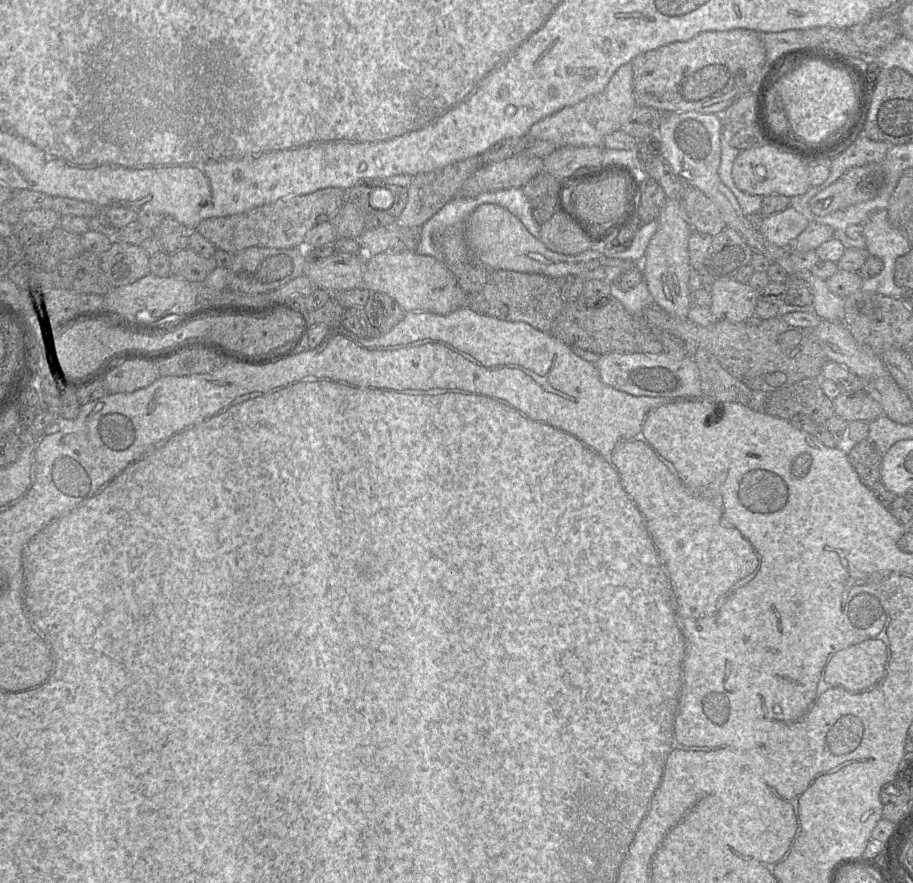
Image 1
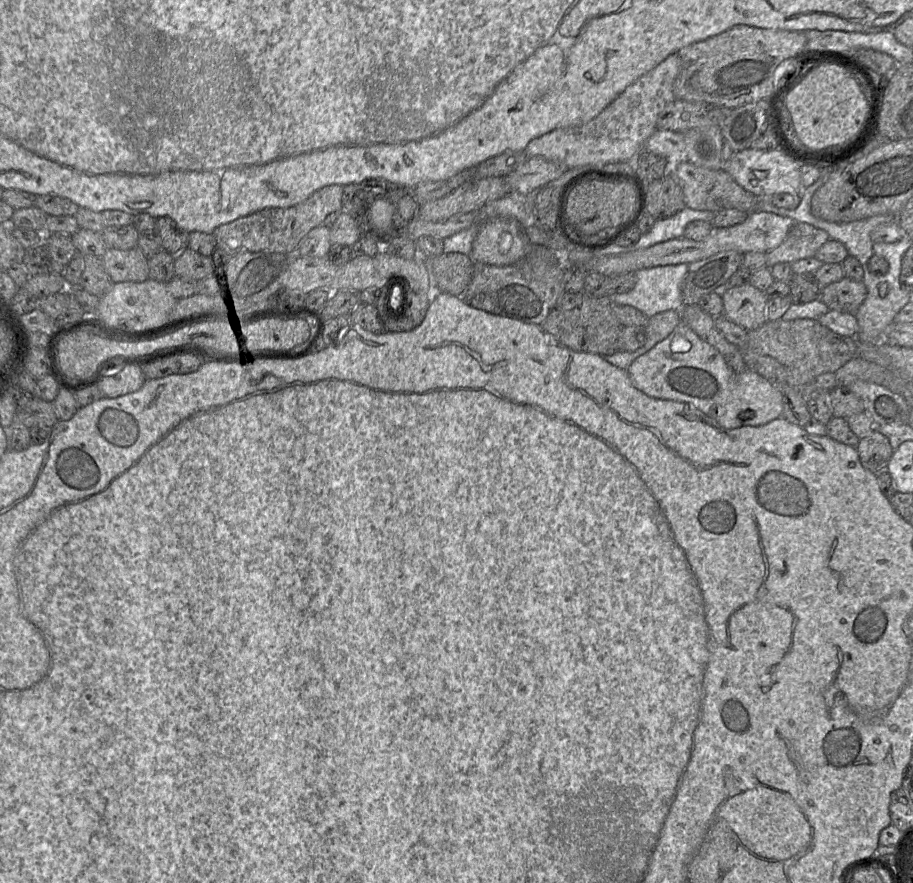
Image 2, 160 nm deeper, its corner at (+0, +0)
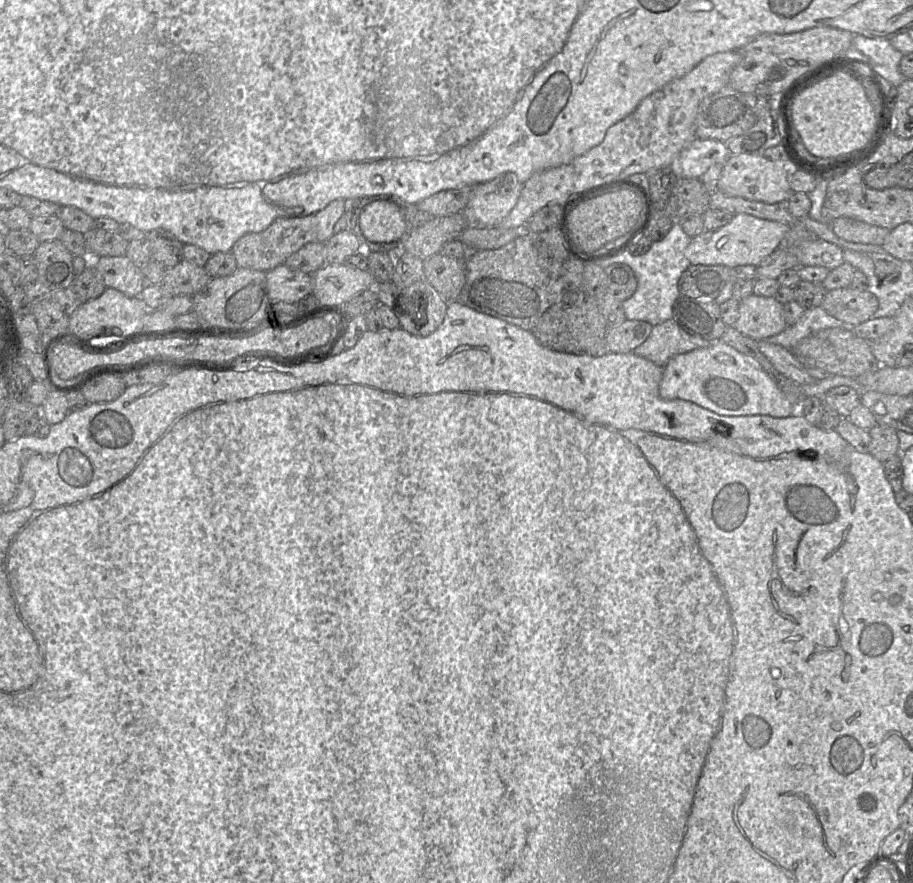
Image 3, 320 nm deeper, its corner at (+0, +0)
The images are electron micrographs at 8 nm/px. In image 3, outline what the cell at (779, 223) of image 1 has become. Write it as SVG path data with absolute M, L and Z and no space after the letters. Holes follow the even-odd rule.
M748 214L733 215L732 220L725 226L713 231L704 231L692 238L685 249L685 257L694 266L721 265L731 269L744 265L757 267L781 245L790 228L790 225Z

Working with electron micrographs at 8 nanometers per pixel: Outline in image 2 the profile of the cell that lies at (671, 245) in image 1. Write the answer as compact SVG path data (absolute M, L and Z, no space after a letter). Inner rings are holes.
M681 321L676 326L676 328L671 332L671 334L668 335L664 340L660 341L648 352L644 353L643 355L635 359L629 366L629 368L626 369L626 372L632 384L644 394L656 399L673 400L687 403L693 406L694 408L700 410L704 414L713 418L719 424L719 426L721 426L724 429L733 429L742 426L762 426L776 418L782 417L783 414L782 394L776 385L774 385L773 383L769 382L766 378L760 376L759 374L749 369L747 369L743 373L734 372L726 363L724 357L714 347L700 339L698 335L695 332L693 332L683 321Z

